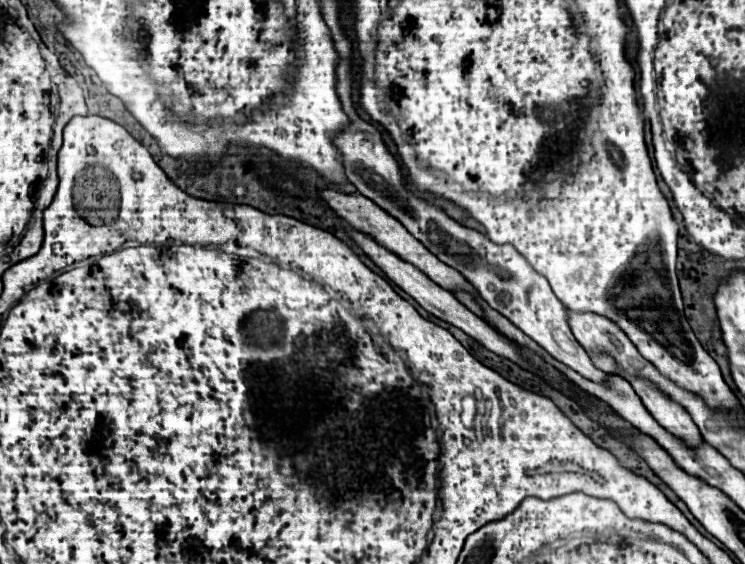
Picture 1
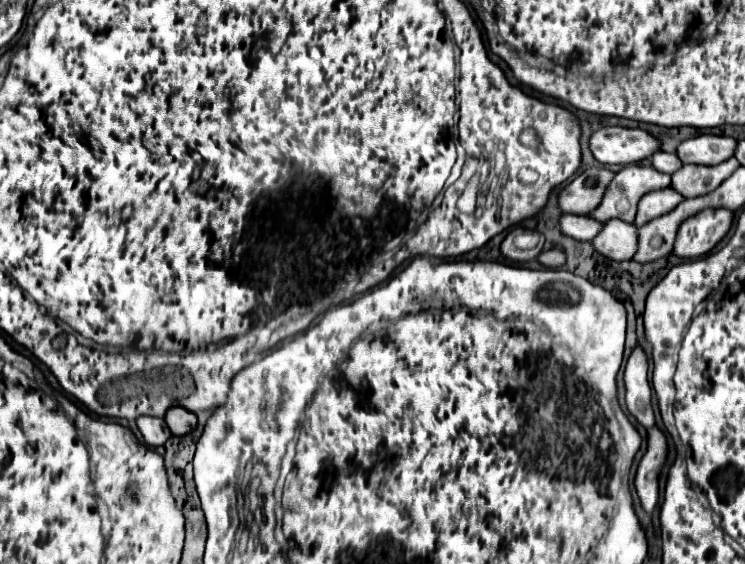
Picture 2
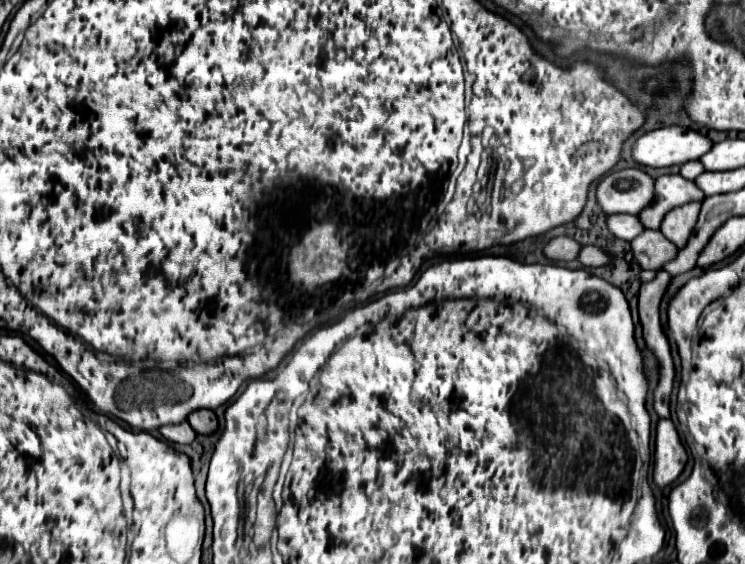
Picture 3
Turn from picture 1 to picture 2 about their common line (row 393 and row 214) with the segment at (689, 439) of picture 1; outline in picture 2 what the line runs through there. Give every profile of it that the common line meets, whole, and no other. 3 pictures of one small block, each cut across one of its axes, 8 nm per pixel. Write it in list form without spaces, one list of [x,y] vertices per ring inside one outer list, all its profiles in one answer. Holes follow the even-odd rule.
[[[662,188],[662,190],[652,190],[652,192],[646,192],[642,198],[640,198],[640,204],[638,204],[638,212],[636,212],[636,220],[634,224],[640,226],[652,218],[658,218],[662,216],[664,212],[670,212],[672,208],[676,208],[676,204],[680,204],[684,198],[672,190],[672,188]]]

